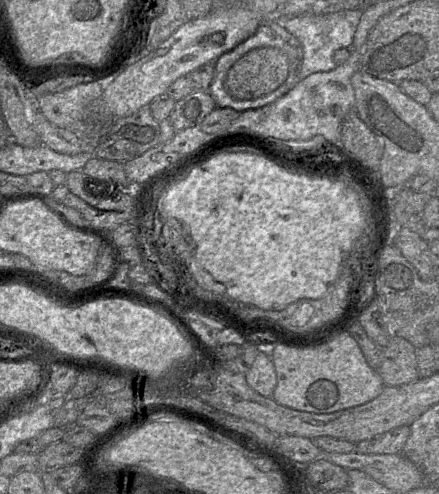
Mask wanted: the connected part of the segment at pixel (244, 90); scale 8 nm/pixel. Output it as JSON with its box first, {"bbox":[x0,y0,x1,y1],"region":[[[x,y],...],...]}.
{"bbox":[224,48,289,101],"region":[[[278,48],[251,50],[228,71],[224,87],[236,101],[255,101],[276,91],[289,74],[289,59]]]}

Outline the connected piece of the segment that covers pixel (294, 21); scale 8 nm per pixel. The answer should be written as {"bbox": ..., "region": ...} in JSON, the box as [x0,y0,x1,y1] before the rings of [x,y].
{"bbox":[275,9,362,80],"region":[[[355,9],[330,14],[303,14],[282,17],[275,22],[296,37],[301,44],[303,58],[300,80],[314,73],[332,71],[337,67],[333,61],[333,54],[338,49],[351,48],[362,13],[362,9]]]}

